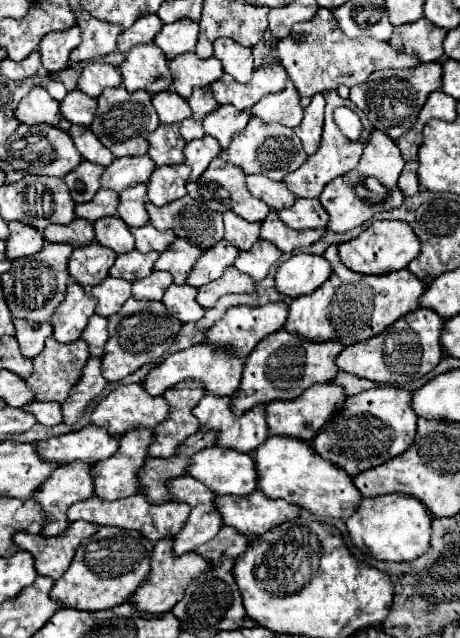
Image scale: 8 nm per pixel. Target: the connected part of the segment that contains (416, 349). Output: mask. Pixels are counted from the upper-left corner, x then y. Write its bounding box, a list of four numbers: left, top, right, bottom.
[336,309,444,387]

